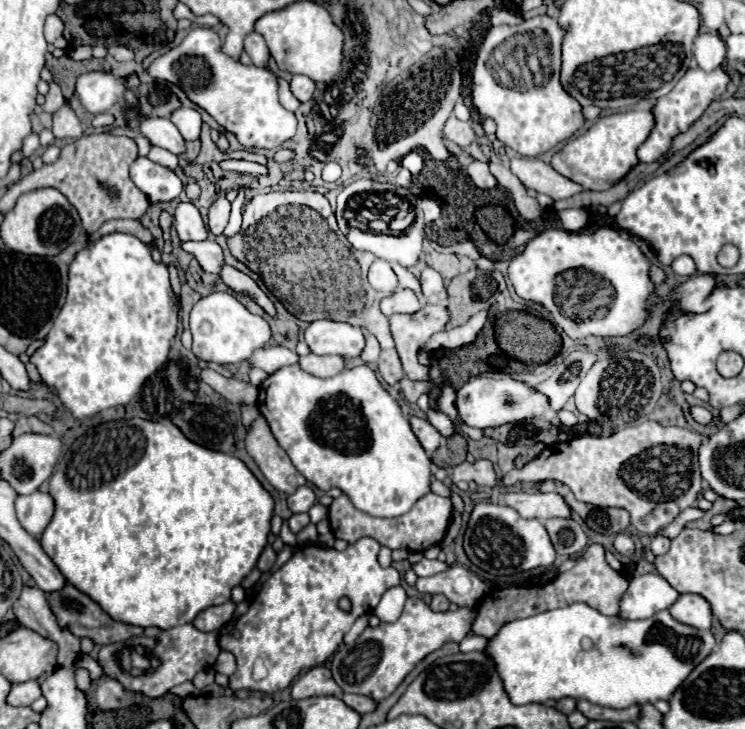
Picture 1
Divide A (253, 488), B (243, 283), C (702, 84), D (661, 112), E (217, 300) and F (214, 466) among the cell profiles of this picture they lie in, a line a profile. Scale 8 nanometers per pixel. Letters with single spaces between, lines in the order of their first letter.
A F
B
C D
E

